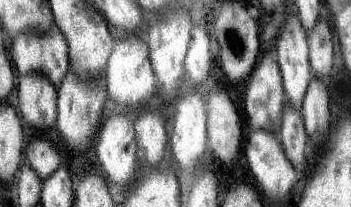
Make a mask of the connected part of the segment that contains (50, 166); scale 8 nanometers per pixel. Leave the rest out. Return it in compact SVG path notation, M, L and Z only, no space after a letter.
M41 134L28 144L24 161L30 165L42 182L51 177L60 167L60 155L49 138L46 138L46 134L44 138Z

